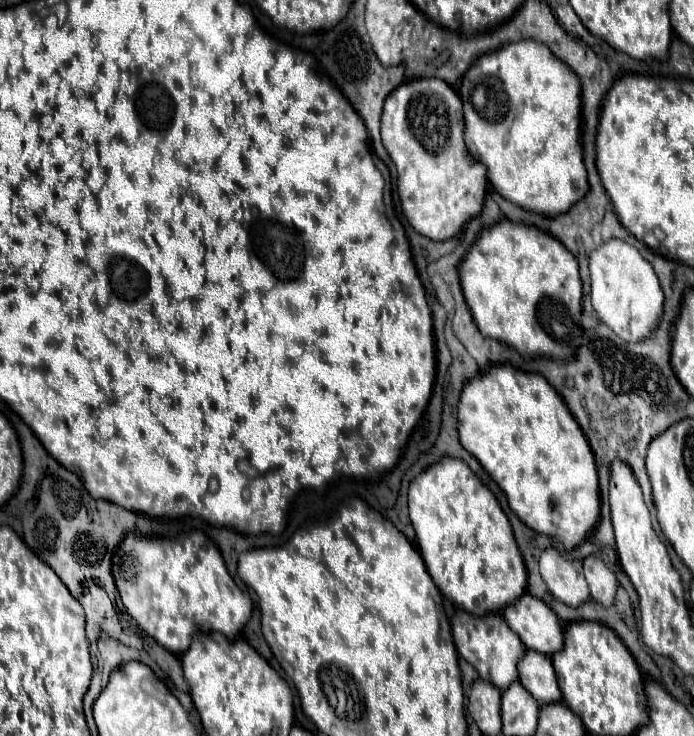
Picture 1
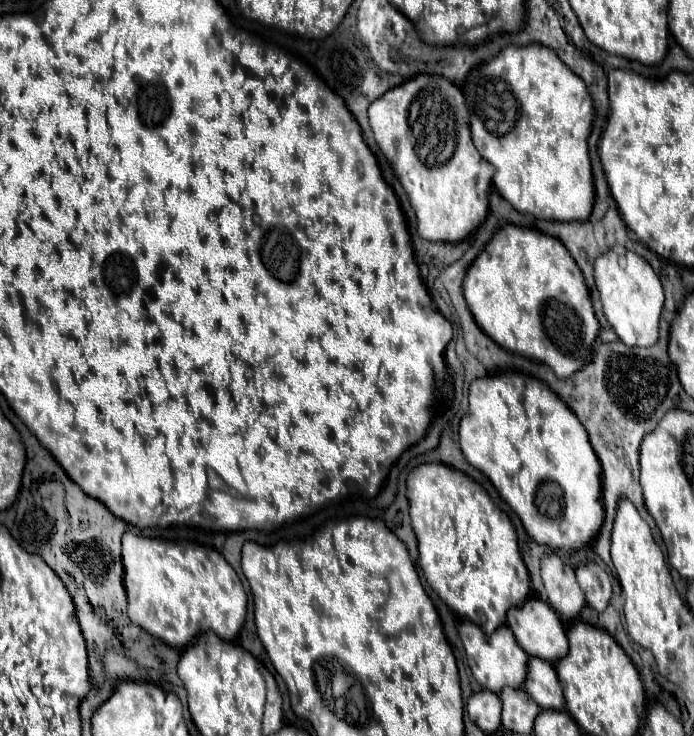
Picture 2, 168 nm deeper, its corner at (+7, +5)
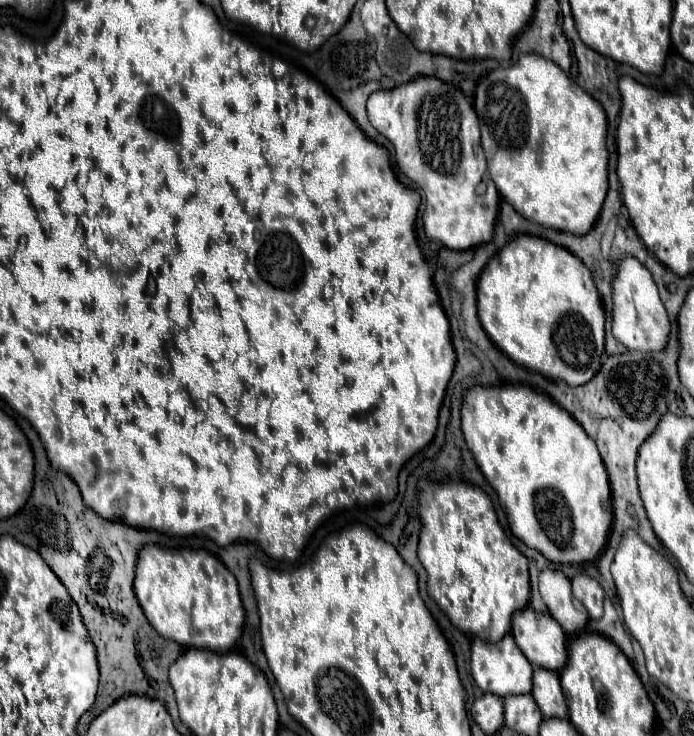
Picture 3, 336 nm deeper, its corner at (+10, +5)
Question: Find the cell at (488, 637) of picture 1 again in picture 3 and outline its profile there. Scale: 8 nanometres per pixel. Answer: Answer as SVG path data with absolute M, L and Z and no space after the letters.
M506 633L498 643L486 643L482 639L472 639L472 659L470 659L470 669L476 685L484 693L494 693L500 697L506 695L520 695L520 693L530 693L532 689L532 673L534 665L520 653L516 647L516 641L510 633Z

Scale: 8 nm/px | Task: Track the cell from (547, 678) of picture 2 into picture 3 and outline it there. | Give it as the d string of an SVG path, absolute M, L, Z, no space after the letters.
M534 669L534 679L532 679L532 697L536 699L540 711L544 717L564 717L568 715L564 693L560 689L560 679L556 673L548 669Z

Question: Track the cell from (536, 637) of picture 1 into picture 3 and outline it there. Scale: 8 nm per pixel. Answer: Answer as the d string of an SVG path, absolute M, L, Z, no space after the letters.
M524 607L512 617L512 635L532 665L550 671L560 671L560 665L564 665L568 637L552 615Z

